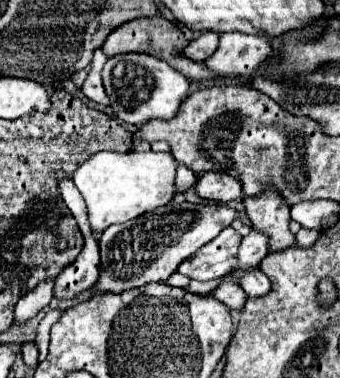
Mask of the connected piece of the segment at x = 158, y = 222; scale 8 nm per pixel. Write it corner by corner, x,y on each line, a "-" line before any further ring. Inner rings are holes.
166,204
136,220
110,226
100,236
100,278
94,284
96,294
120,294
148,282
166,282
176,268
198,248
214,240
238,216
236,210
214,204

